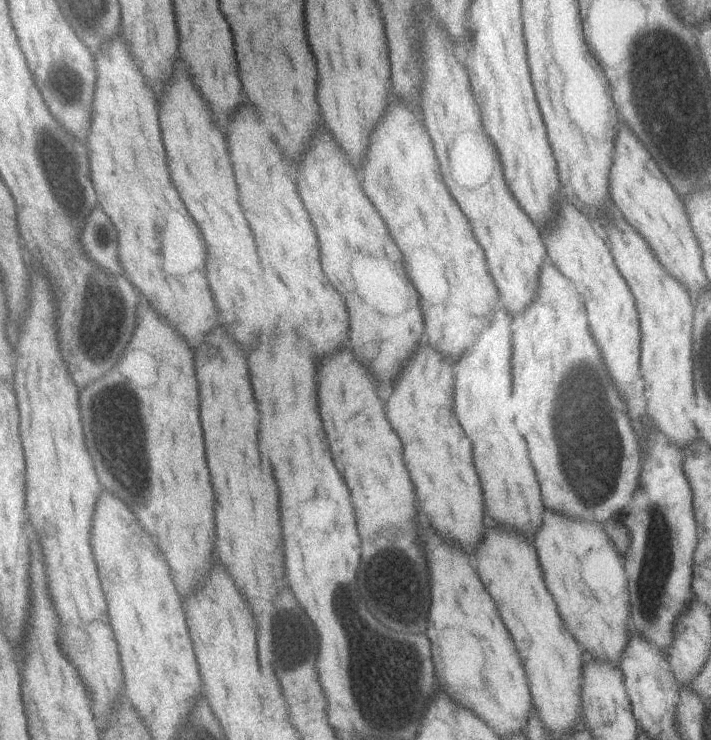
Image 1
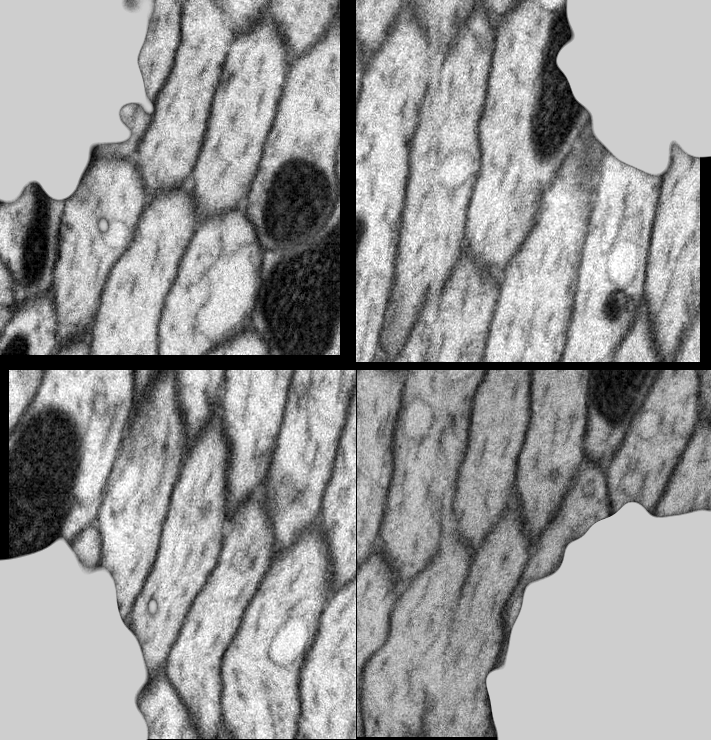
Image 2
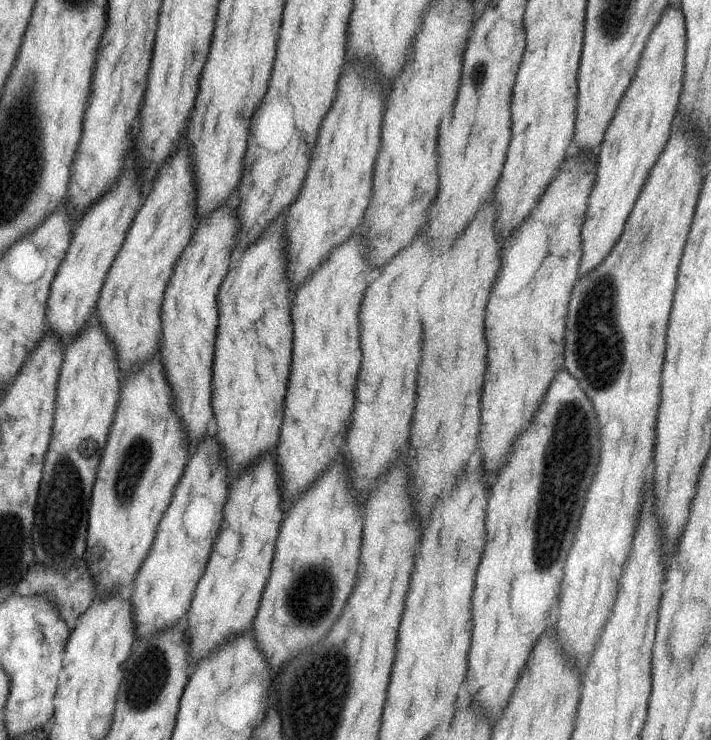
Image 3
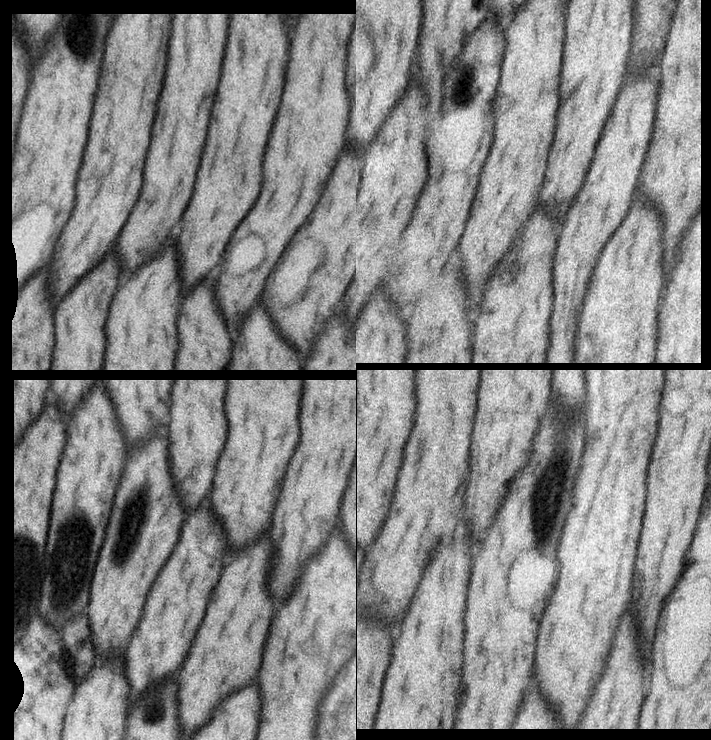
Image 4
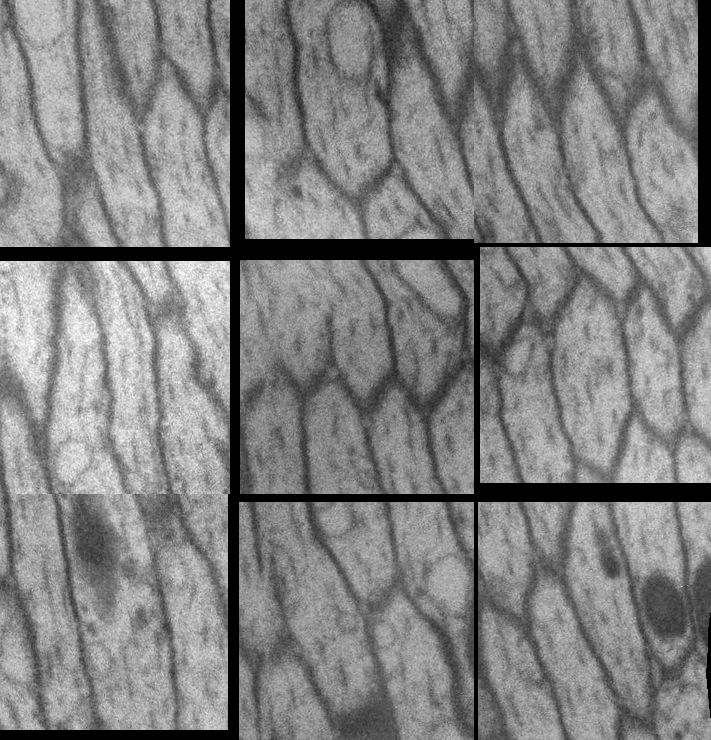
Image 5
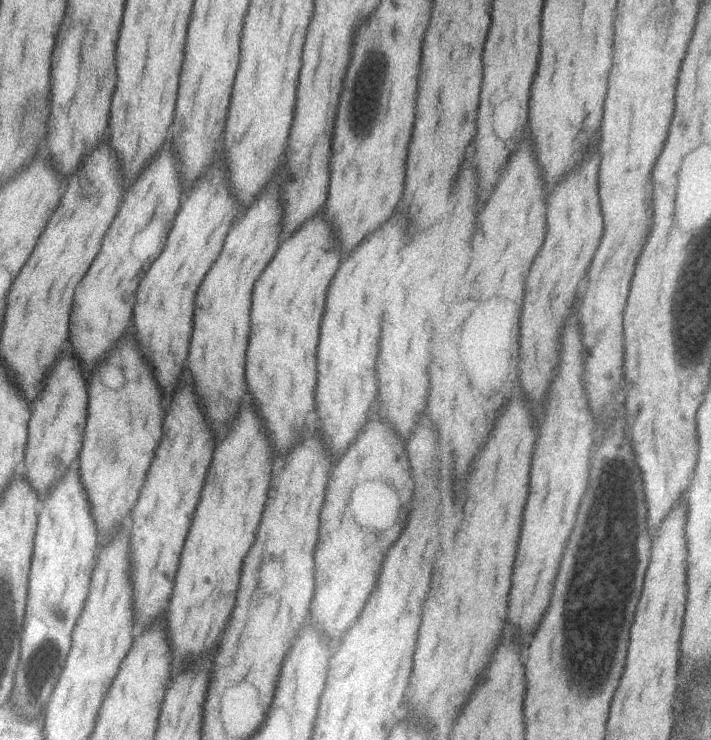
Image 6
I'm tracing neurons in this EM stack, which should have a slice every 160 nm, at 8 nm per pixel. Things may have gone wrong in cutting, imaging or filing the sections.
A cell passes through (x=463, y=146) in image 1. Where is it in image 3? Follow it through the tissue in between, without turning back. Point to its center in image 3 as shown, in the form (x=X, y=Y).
(x=189, y=315)

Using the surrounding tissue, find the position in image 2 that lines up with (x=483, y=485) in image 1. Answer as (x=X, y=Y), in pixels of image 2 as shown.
(x=211, y=99)

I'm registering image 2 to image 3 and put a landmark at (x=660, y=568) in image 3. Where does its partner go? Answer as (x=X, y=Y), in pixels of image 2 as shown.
(x=649, y=189)

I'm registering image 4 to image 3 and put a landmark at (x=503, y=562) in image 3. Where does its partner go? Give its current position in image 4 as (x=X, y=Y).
(x=504, y=550)

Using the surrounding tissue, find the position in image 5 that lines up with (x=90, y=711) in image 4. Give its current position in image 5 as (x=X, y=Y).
(x=638, y=710)

